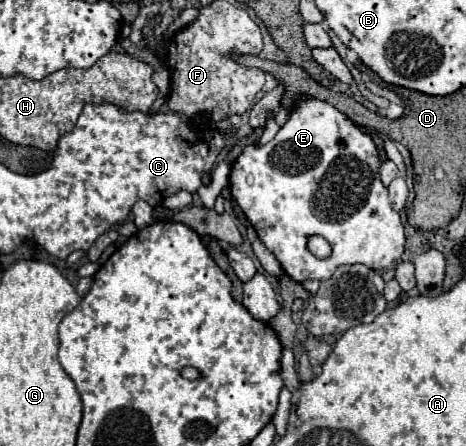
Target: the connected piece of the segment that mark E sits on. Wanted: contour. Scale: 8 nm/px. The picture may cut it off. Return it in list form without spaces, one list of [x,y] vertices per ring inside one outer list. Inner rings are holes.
[[[300,94],[298,100],[296,100],[296,106],[292,108],[286,124],[278,130],[278,134],[274,136],[274,140],[270,140],[268,144],[264,146],[246,146],[242,150],[242,154],[236,158],[234,166],[232,166],[232,172],[230,172],[230,188],[232,188],[232,196],[234,200],[238,202],[238,206],[242,208],[242,212],[246,214],[248,222],[252,224],[252,228],[256,230],[258,238],[264,242],[264,246],[268,250],[274,252],[274,256],[278,258],[278,262],[282,264],[284,272],[296,280],[296,282],[304,282],[304,280],[328,280],[334,270],[342,264],[366,264],[368,268],[372,270],[384,270],[388,266],[392,266],[394,262],[398,262],[404,254],[404,244],[406,244],[406,238],[404,238],[404,226],[402,226],[402,220],[400,220],[400,214],[392,210],[392,204],[390,204],[390,198],[388,198],[388,190],[386,186],[380,182],[380,158],[378,158],[378,148],[374,144],[374,140],[362,132],[348,116],[344,116],[340,110],[336,110],[332,104],[324,102],[324,100],[318,100],[318,98],[312,98],[308,94]],[[314,234],[320,234],[324,236],[330,244],[332,244],[332,256],[326,258],[326,260],[318,260],[316,256],[312,256],[306,248],[306,240],[308,236],[314,236]]]

